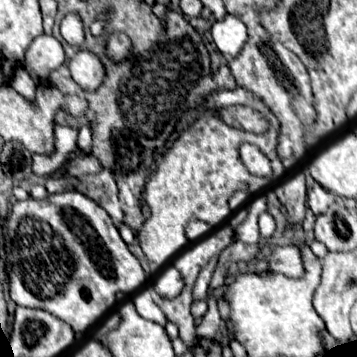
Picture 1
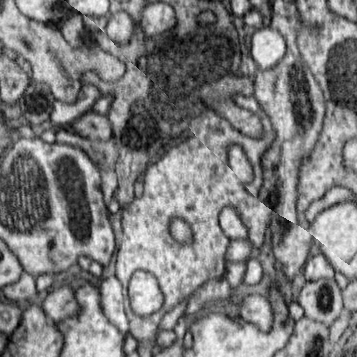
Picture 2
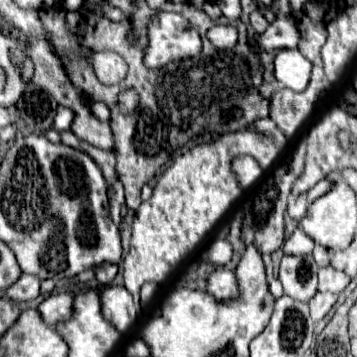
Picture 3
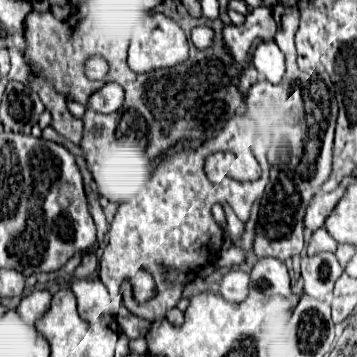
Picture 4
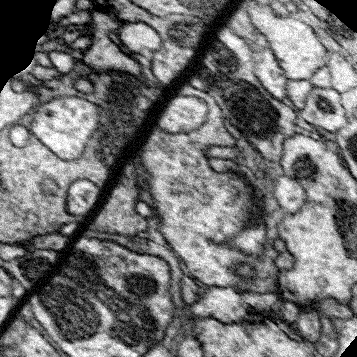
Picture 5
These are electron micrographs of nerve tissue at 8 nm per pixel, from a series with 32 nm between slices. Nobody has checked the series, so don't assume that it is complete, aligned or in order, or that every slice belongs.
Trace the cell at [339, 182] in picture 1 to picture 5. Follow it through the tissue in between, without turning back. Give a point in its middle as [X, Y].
[294, 42]

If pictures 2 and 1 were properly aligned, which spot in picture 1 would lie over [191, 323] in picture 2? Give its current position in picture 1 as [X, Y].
[219, 289]

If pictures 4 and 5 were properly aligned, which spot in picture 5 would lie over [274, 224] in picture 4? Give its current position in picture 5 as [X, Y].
[256, 119]

